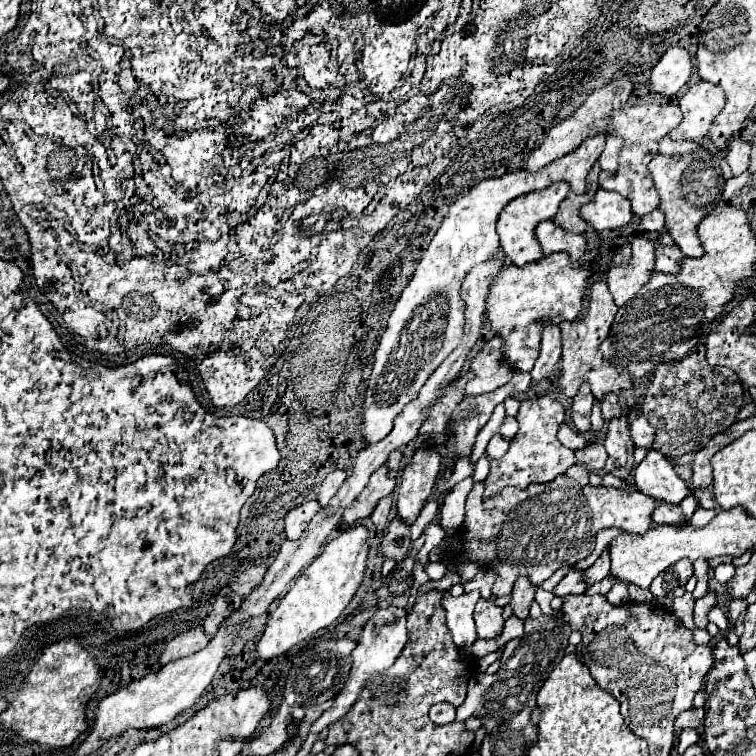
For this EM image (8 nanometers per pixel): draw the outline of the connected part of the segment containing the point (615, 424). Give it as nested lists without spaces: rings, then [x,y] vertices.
[[[620,393],[620,403],[624,407],[624,413],[622,417],[618,419],[612,419],[608,423],[608,433],[606,433],[606,451],[608,451],[608,461],[604,465],[604,471],[606,473],[612,473],[620,479],[628,479],[632,475],[632,469],[634,469],[634,441],[630,439],[630,433],[628,433],[628,407],[624,403],[624,393]]]

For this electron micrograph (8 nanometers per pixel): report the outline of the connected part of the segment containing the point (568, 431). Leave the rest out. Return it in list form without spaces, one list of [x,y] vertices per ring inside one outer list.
[[[564,423],[564,425],[560,427],[560,431],[558,431],[558,439],[560,439],[566,447],[570,447],[572,451],[582,449],[582,447],[588,445],[588,441],[586,441],[580,433],[576,433],[572,427],[568,427],[566,423]]]

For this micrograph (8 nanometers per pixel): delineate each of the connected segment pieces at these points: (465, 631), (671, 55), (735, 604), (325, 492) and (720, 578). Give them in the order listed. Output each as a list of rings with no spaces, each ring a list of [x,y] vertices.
[[[448,591],[444,593],[442,605],[446,609],[446,621],[452,631],[454,643],[458,647],[470,647],[478,639],[474,617],[472,617],[478,599],[480,599],[478,591],[464,593],[462,597],[452,597]]]
[[[682,47],[668,49],[656,63],[650,75],[650,85],[656,93],[674,97],[692,77],[692,57]]]
[[[734,599],[734,601],[730,603],[730,607],[728,607],[728,621],[734,623],[736,617],[738,617],[742,611],[746,611],[746,609],[748,609],[746,599]]]
[[[338,469],[338,471],[332,471],[326,479],[324,479],[324,483],[322,483],[322,487],[320,487],[320,493],[318,493],[318,503],[322,505],[322,507],[326,507],[328,503],[330,503],[330,499],[336,495],[336,491],[342,487],[342,483],[346,481],[346,477],[348,477],[348,473],[344,471],[344,469]]]
[[[732,563],[718,565],[718,567],[714,569],[714,579],[716,579],[718,583],[726,583],[732,575],[734,575],[734,565],[732,565]]]

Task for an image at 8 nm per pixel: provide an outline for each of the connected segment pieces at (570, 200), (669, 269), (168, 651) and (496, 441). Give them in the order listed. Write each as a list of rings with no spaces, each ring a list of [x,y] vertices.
[[[599,185],[589,188],[586,187],[586,190],[582,195],[574,195],[574,193],[570,193],[564,201],[562,201],[562,205],[560,205],[560,209],[558,209],[558,215],[554,217],[554,223],[558,223],[560,227],[564,227],[566,231],[572,231],[572,233],[584,233],[586,229],[588,229],[588,223],[580,217],[580,207],[584,205],[584,203],[588,203],[594,194],[598,190]]]
[[[658,245],[656,249],[656,271],[662,273],[678,273],[680,271],[680,259],[684,259],[686,255],[680,251],[678,245],[666,247],[666,245]]]
[[[196,625],[196,627],[188,629],[188,631],[180,633],[178,637],[174,637],[166,645],[166,649],[164,649],[162,657],[160,657],[160,665],[166,665],[166,663],[182,659],[182,657],[188,657],[188,655],[200,651],[202,647],[206,647],[208,641],[210,641],[210,637],[202,631],[200,625]]]
[[[494,435],[492,441],[490,441],[488,447],[486,447],[486,455],[488,455],[488,459],[498,459],[498,457],[502,457],[502,455],[506,453],[508,445],[510,445],[510,443],[508,443],[506,439],[502,439],[500,435]]]

